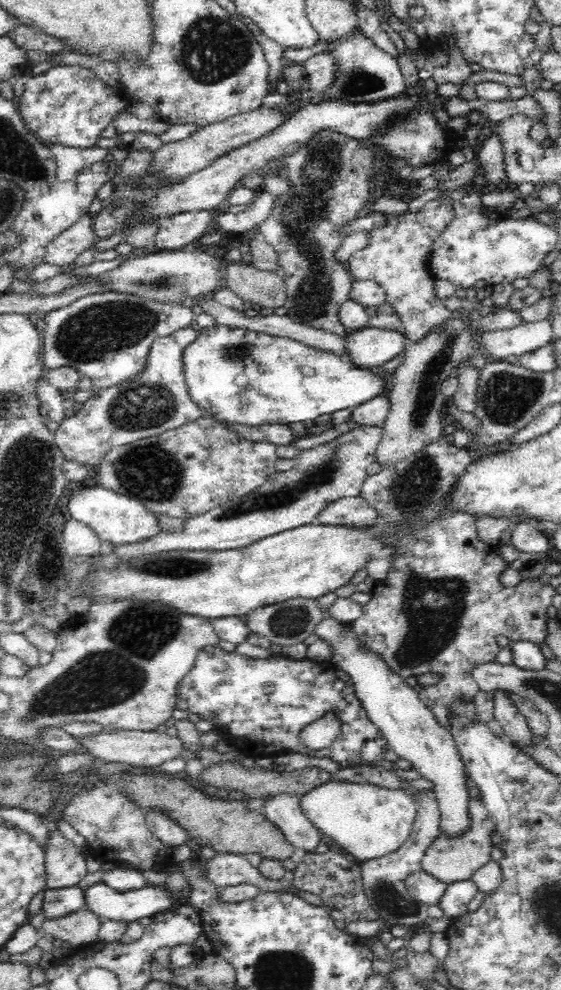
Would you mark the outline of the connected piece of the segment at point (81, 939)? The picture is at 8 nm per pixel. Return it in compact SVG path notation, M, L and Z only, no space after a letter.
M90 909L70 912L66 916L50 916L41 926L42 935L62 940L73 950L98 941L101 919Z

